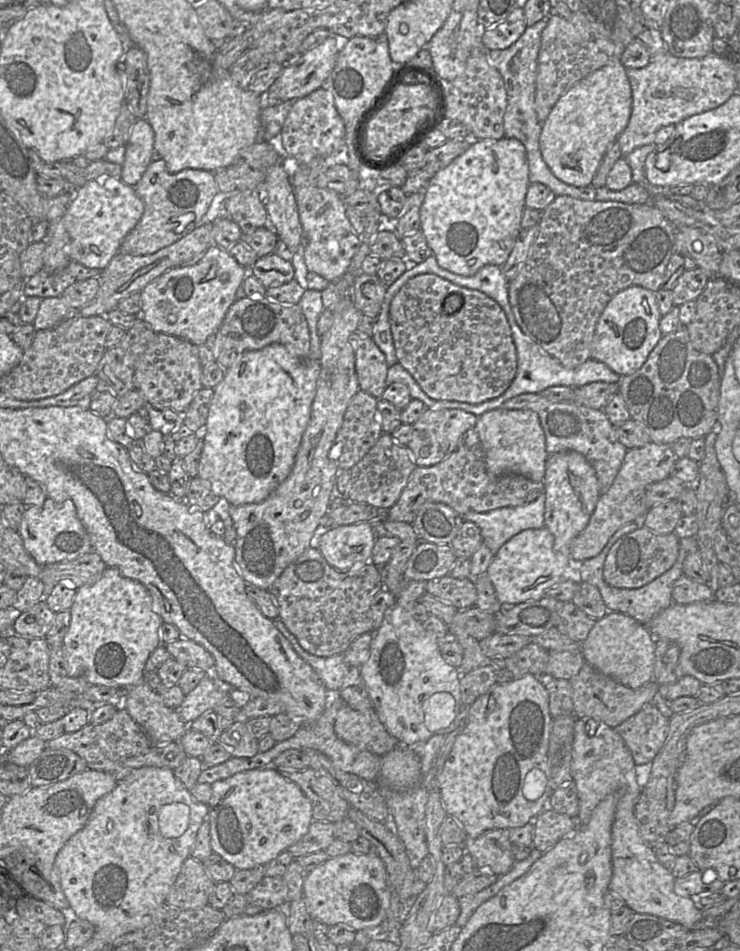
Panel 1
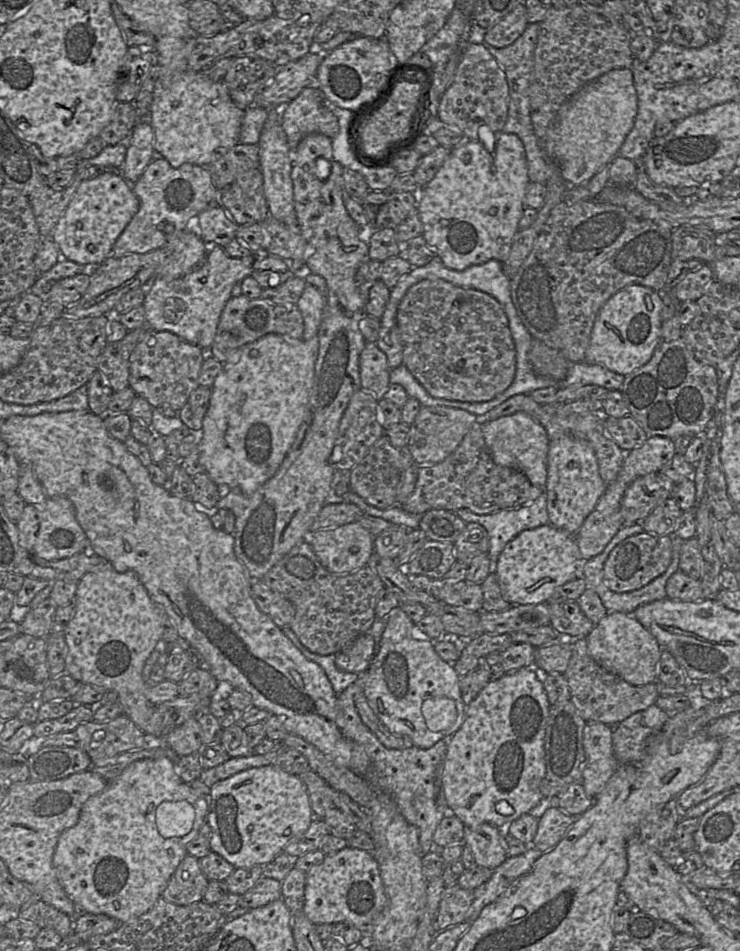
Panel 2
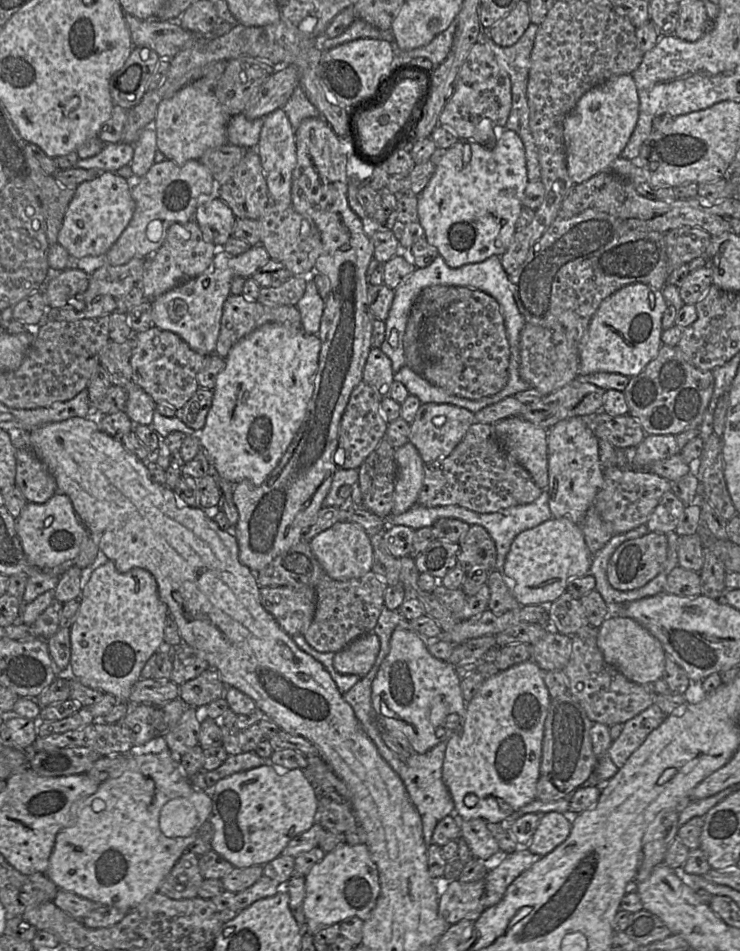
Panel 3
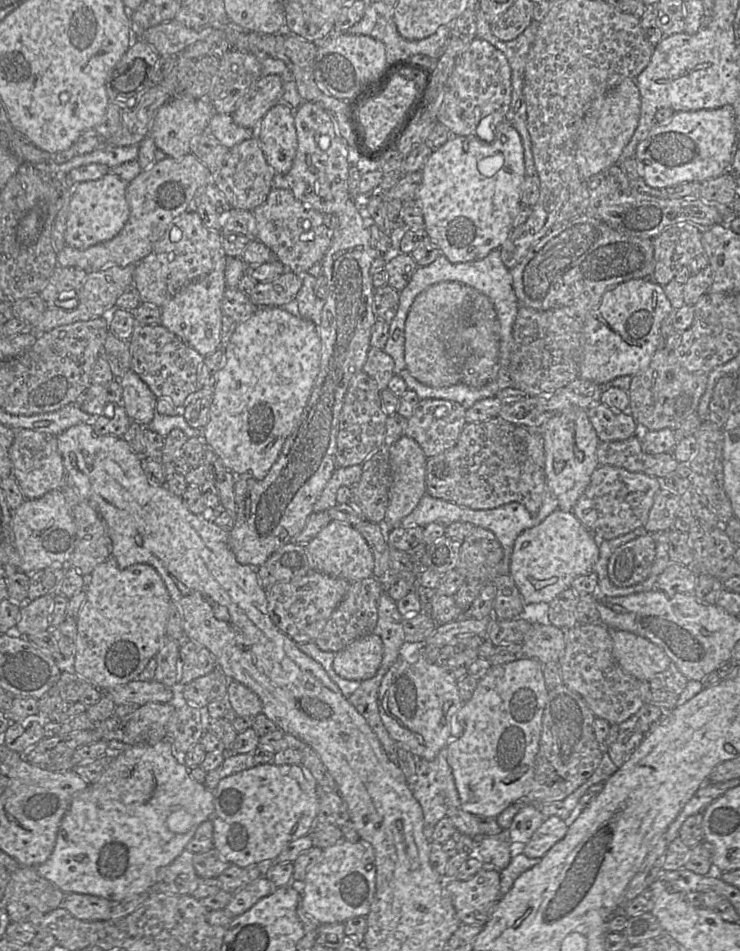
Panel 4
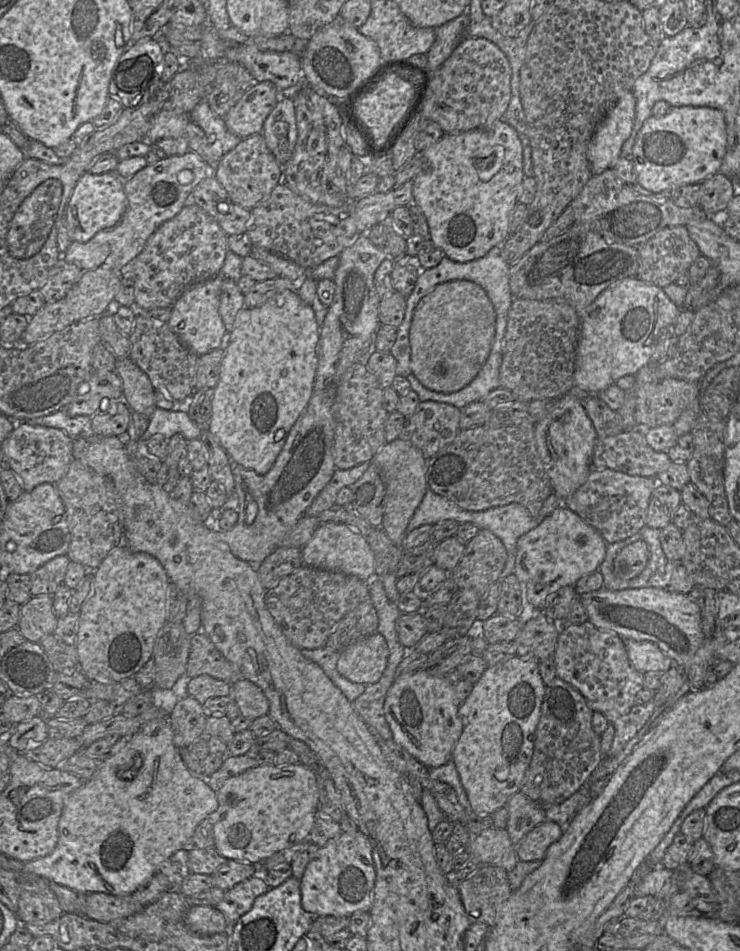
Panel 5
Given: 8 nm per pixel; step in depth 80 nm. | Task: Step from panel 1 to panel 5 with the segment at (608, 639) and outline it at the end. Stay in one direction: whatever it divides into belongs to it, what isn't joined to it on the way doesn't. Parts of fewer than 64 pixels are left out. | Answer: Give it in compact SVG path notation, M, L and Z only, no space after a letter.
M624 639L629 661L639 672L668 671L674 664L673 660L650 641L635 641Z

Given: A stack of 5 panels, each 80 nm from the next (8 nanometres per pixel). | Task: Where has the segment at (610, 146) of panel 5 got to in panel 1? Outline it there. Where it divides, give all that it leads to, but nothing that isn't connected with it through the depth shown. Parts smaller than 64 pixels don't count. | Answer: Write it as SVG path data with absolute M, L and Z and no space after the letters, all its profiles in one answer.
M620 61L607 64L576 83L559 98L542 123L540 150L552 173L569 185L591 185L608 147L627 127L631 109L631 86Z

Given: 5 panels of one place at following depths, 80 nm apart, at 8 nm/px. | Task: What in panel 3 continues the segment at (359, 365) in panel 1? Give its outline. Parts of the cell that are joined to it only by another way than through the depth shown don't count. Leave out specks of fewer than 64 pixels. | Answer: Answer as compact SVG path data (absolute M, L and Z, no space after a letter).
M371 348L363 368L362 380L372 386L380 397L389 395L394 381L391 360L380 348Z

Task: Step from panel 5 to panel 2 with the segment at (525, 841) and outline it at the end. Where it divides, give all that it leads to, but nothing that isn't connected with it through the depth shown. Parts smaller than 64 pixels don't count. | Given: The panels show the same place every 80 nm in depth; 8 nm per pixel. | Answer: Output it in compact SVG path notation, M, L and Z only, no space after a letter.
M556 806L547 808L538 819L537 832L530 846L547 852L561 841L574 821L574 817Z

